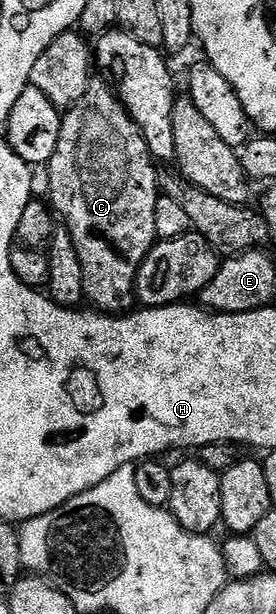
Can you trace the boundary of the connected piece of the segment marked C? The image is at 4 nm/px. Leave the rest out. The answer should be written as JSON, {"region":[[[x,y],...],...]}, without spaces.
{"region":[[[92,80],[87,85],[85,96],[81,96],[78,104],[62,115],[61,132],[49,163],[51,171],[47,174],[47,182],[51,185],[50,205],[60,219],[63,217],[67,221],[65,229],[77,248],[77,256],[81,256],[86,301],[100,312],[117,314],[130,311],[136,305],[135,277],[157,241],[155,213],[161,191],[160,171],[145,144],[141,128],[137,128],[118,93],[108,86],[99,80]]]}

